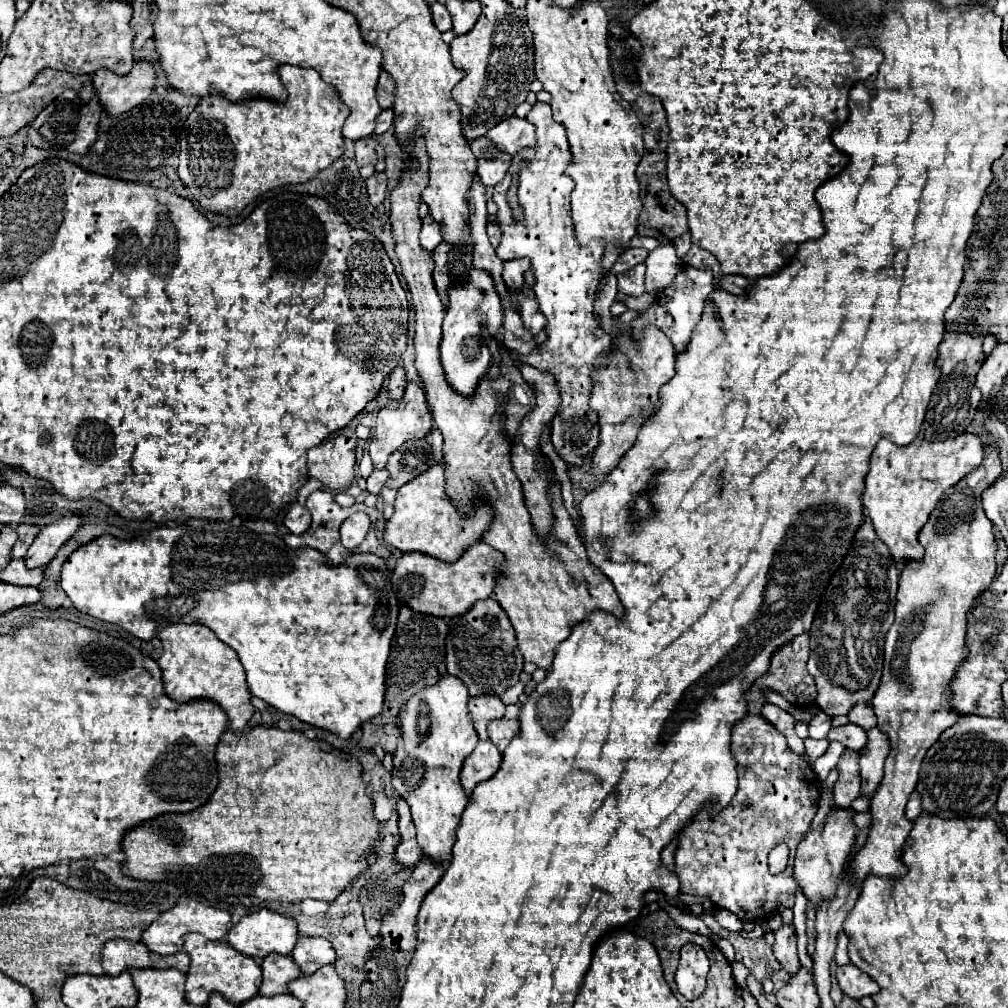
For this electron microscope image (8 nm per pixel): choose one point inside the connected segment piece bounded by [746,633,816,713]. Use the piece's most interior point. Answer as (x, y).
(787, 674)

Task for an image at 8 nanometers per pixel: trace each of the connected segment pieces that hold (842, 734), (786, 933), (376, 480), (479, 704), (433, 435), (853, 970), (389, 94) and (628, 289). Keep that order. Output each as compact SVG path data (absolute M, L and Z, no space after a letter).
M848 723L844 727L830 729L828 739L830 741L840 741L846 749L854 749L854 751L860 751L866 745L866 741L868 741L866 731L860 729L858 725L852 725L852 723Z
M790 923L782 925L776 931L776 941L774 941L772 949L774 949L774 957L782 963L782 967L794 975L796 969L800 967L800 961L798 961L798 953L796 953L796 931Z
M382 469L382 471L374 471L374 473L366 479L366 481L368 481L368 491L374 493L374 495L378 495L386 479L388 479L388 471L386 471L386 469Z
M472 697L468 709L480 741L488 739L488 723L504 717L504 703L500 697Z
M432 429L428 435L426 435L426 441L430 443L432 451L434 451L434 459L436 463L442 461L442 437L440 437L440 431L438 429Z
M852 963L836 969L836 981L842 987L842 993L846 993L850 997L858 997L858 999L864 995L874 995L880 991L880 987Z
M382 71L380 73L380 79L378 79L378 87L376 87L376 95L378 95L378 103L382 109L386 107L392 107L394 103L394 81L392 81L392 75L388 71Z
M642 263L632 267L630 271L618 275L618 291L626 293L626 295L634 295L634 297L644 293L644 269L642 269Z

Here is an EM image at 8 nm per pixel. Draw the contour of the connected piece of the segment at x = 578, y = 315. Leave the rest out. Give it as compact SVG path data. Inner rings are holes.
M540 101L532 107L526 119L536 127L536 147L514 155L510 171L494 187L492 201L498 205L496 221L504 231L496 253L502 261L526 257L532 263L536 275L534 293L542 313L548 319L548 341L540 345L538 355L534 353L522 357L522 361L554 373L562 393L562 403L560 413L556 413L552 423L552 445L568 465L580 465L582 459L588 457L598 445L598 417L588 405L588 397L592 395L594 359L608 357L612 347L610 335L598 327L592 313L592 303L602 283L600 259L604 253L604 243L596 241L594 245L580 247L574 239L574 225L570 217L570 191L574 189L574 181L570 175L566 175L570 149L564 127L554 121L550 105ZM514 179L518 179L518 201L524 207L524 221L520 223L512 219L506 201L506 193Z

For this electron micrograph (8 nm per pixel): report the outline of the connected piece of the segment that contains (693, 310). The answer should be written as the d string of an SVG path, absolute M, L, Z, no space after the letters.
M684 267L680 271L680 275L676 275L676 279L672 281L672 285L668 285L668 289L664 289L658 295L658 303L666 307L668 315L672 315L674 319L674 327L668 329L668 337L674 345L674 349L678 353L682 353L688 347L688 341L692 337L692 331L696 329L696 325L700 323L702 315L704 315L704 307L708 303L708 295L714 291L714 277L708 269L694 269L694 267Z

